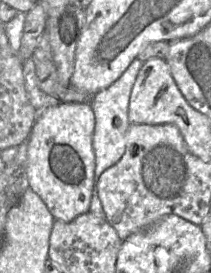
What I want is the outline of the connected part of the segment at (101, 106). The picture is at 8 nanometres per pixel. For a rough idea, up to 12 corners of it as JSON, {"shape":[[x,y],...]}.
{"shape":[[136,57],[90,100],[95,171],[89,211],[105,213],[97,180],[125,152]]}

